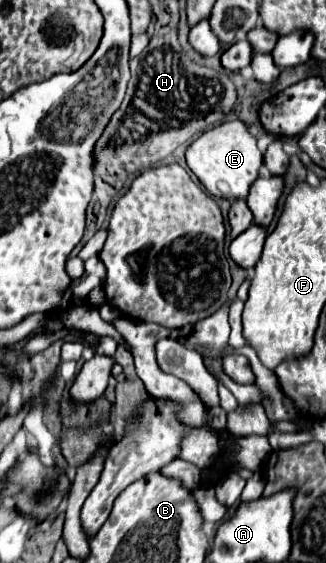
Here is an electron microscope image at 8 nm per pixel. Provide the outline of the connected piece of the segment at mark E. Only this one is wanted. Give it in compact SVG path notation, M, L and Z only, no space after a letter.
M235 119L225 121L213 127L211 131L205 131L199 139L195 139L187 149L187 165L201 179L201 183L211 195L239 199L247 197L251 183L259 177L263 153L257 147L257 139L249 133L249 127Z

